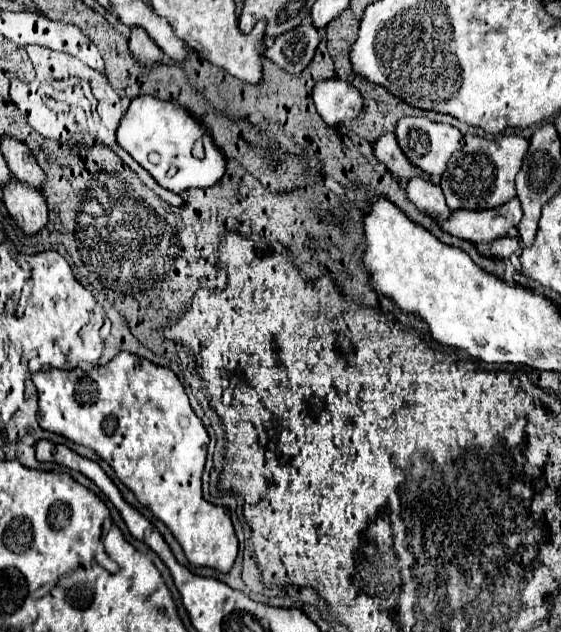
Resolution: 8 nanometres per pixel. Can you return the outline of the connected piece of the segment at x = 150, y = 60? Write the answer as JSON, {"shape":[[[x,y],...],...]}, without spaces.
{"shape":[[[132,28],[130,54],[134,54],[134,58],[146,68],[152,68],[164,60],[162,50],[154,46],[154,42],[150,42],[150,36],[142,28]]]}

